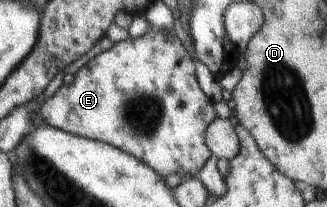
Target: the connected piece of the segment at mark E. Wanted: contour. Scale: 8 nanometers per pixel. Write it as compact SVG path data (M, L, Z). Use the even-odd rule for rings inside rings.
M153 29L138 39L129 37L126 40L115 42L110 50L97 54L96 57L79 69L74 77L68 78L52 97L48 97L45 100L45 103L41 106L41 115L43 115L43 119L45 119L46 123L54 128L82 138L89 138L90 140L103 142L127 152L129 155L146 163L147 166L151 167L151 169L156 171L162 178L170 173L179 174L180 177L194 177L212 155L205 143L205 134L207 126L217 118L213 105L214 102L211 101L208 98L208 95L205 95L205 92L199 87L193 57L191 53L183 47L179 35L175 32L170 34Z

